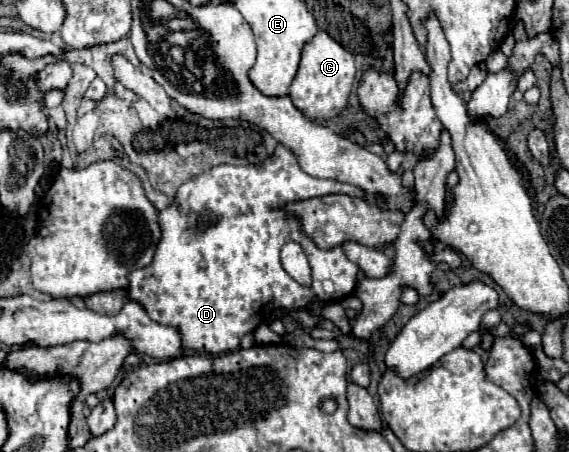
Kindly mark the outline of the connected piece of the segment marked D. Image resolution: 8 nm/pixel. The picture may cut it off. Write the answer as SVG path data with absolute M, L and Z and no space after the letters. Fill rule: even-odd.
M278 144L274 154L258 166L222 164L200 176L190 178L178 188L174 202L164 212L160 212L162 238L156 248L154 264L130 272L130 298L140 302L152 320L180 328L184 350L198 350L208 354L236 350L240 346L242 336L246 332L252 332L260 324L262 310L268 312L280 306L304 308L312 300L312 296L318 296L320 300L342 300L344 296L352 294L356 286L358 266L346 258L340 246L332 250L320 250L300 230L298 220L290 212L280 210L284 204L292 200L306 200L324 194L348 194L364 198L364 194L356 194L356 186L352 184L320 180L306 174L298 166L298 158L282 144ZM286 240L298 242L304 254L308 256L312 268L310 288L294 282L294 278L282 268L278 256Z

